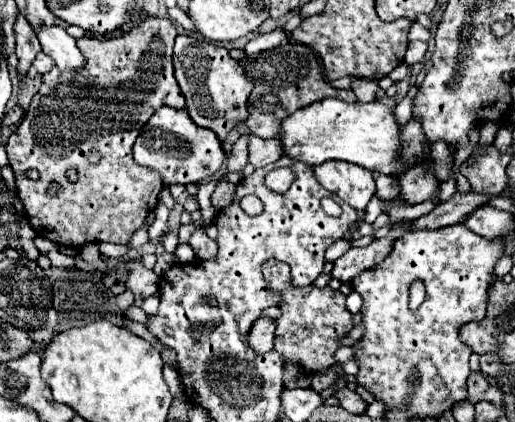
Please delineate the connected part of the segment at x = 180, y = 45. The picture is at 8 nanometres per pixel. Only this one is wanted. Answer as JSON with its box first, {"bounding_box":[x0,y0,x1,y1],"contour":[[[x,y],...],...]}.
{"bounding_box":[173,34,253,140],"contour":[[[179,34],[175,38],[173,64],[175,78],[185,96],[187,114],[193,118],[197,126],[209,128],[219,136],[219,140],[225,140],[229,130],[249,116],[247,98],[253,90],[253,84],[245,78],[241,64],[233,60],[221,44],[187,34]]]}

